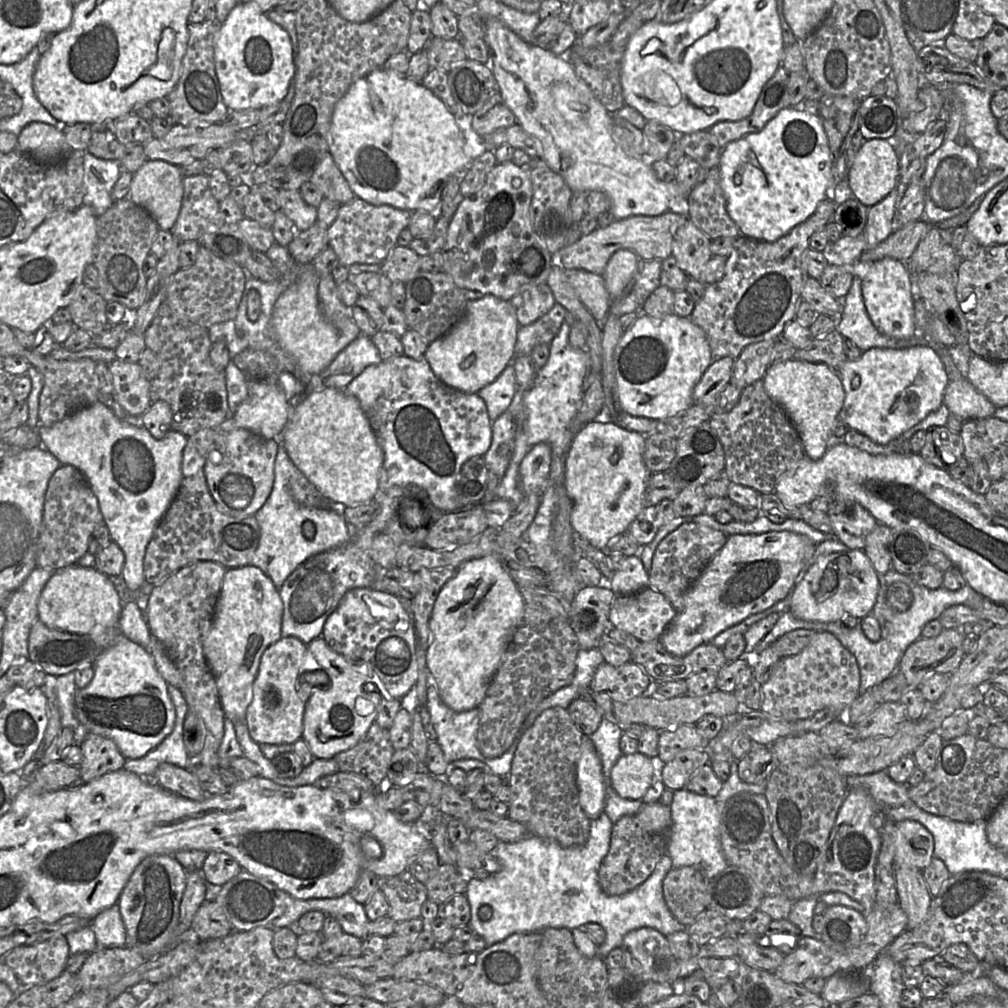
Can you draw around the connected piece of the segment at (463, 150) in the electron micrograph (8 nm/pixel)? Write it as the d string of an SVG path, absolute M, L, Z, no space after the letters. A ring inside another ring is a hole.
M384 67L355 81L336 103L328 132L329 153L355 196L372 205L390 205L411 212L436 213L441 194L451 176L461 176L472 160L489 147L470 146L456 117L434 93Z

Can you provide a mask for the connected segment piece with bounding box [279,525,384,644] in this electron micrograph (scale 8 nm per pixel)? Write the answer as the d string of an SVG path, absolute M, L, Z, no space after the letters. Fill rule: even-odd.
M352 527L351 539L344 545L311 556L300 564L279 589L283 602L281 634L294 636L305 644L322 635L325 621L338 607L344 594L353 588L371 587L384 568L370 556L374 533L370 528Z

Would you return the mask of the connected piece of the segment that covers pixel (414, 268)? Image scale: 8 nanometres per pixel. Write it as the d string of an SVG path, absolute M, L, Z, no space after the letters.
M397 245L381 264L381 272L392 282L406 283L420 271L420 256L411 248Z

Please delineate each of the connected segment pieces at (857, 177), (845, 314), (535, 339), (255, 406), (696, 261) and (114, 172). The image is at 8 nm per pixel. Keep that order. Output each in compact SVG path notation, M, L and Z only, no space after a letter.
M865 140L848 171L847 180L854 197L871 207L883 200L897 185L900 176L899 156L891 140Z
M854 277L851 288L843 299L842 311L837 317L837 330L863 352L871 348L906 348L928 343L923 334L910 339L897 339L882 334L871 321L862 295L862 279Z
M555 303L542 317L526 326L520 326L515 344L515 357L530 356L538 344L550 344L565 321L567 310Z
M271 383L264 396L249 395L230 417L239 428L264 439L276 439L288 420L288 400L278 383Z
M688 219L674 235L672 257L689 278L698 281L712 257L710 244L711 239Z
M84 152L82 160L85 184L83 205L90 206L98 217L114 204L111 190L123 169L118 161L96 158L88 152Z

